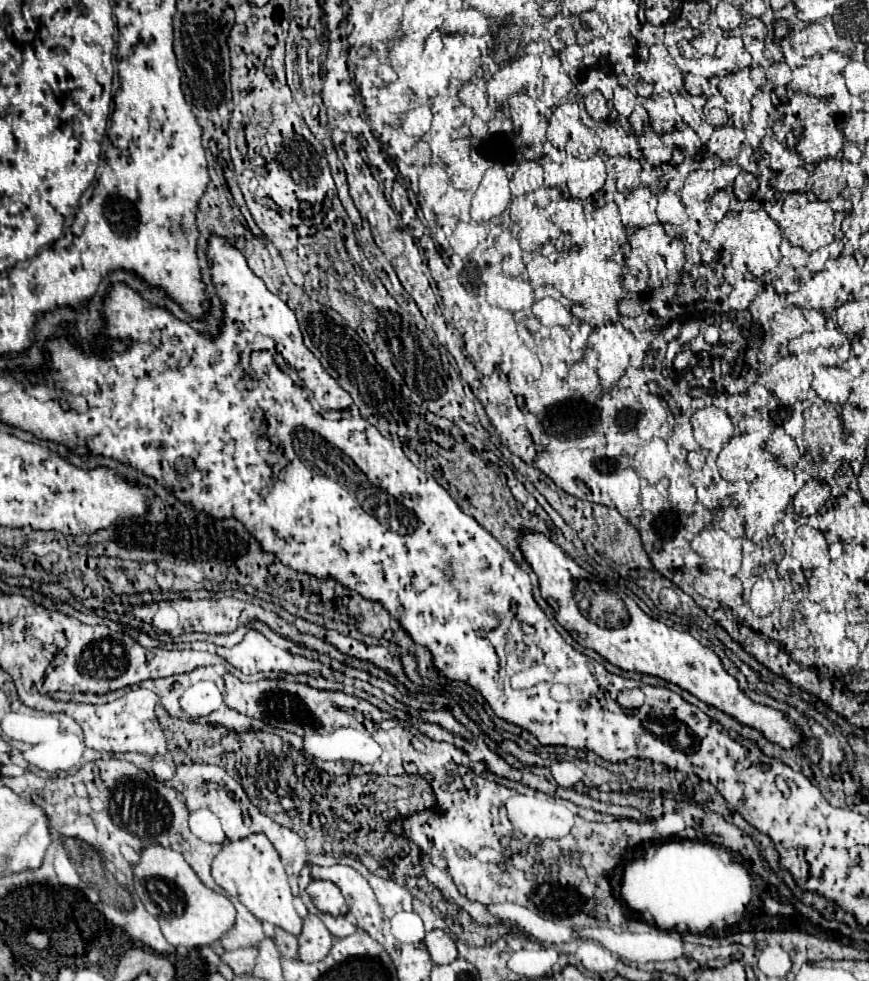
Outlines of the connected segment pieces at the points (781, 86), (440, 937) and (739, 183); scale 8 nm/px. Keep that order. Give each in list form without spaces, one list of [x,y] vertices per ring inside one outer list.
[[[784,62],[774,64],[766,71],[766,76],[775,84],[777,95],[782,97],[783,92],[786,92],[786,86],[788,86],[790,80],[792,80],[790,67]]]
[[[430,930],[424,938],[424,944],[434,964],[450,964],[458,958],[456,942],[444,930]]]
[[[742,172],[735,179],[735,187],[733,182],[733,192],[735,196],[741,200],[748,200],[758,189],[757,179],[748,172]]]

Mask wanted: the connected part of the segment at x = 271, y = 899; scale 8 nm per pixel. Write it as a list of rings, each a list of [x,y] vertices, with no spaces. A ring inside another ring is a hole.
[[[250,834],[234,842],[226,840],[212,860],[212,878],[230,896],[236,896],[258,920],[280,926],[294,936],[302,930],[302,918],[294,910],[294,896],[290,892],[286,870],[276,848],[264,834]]]

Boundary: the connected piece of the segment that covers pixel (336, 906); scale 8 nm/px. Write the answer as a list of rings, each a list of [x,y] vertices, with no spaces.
[[[312,880],[310,886],[306,888],[306,892],[310,894],[314,906],[320,912],[330,914],[330,916],[340,916],[346,912],[344,896],[336,884],[324,882],[324,880]]]

